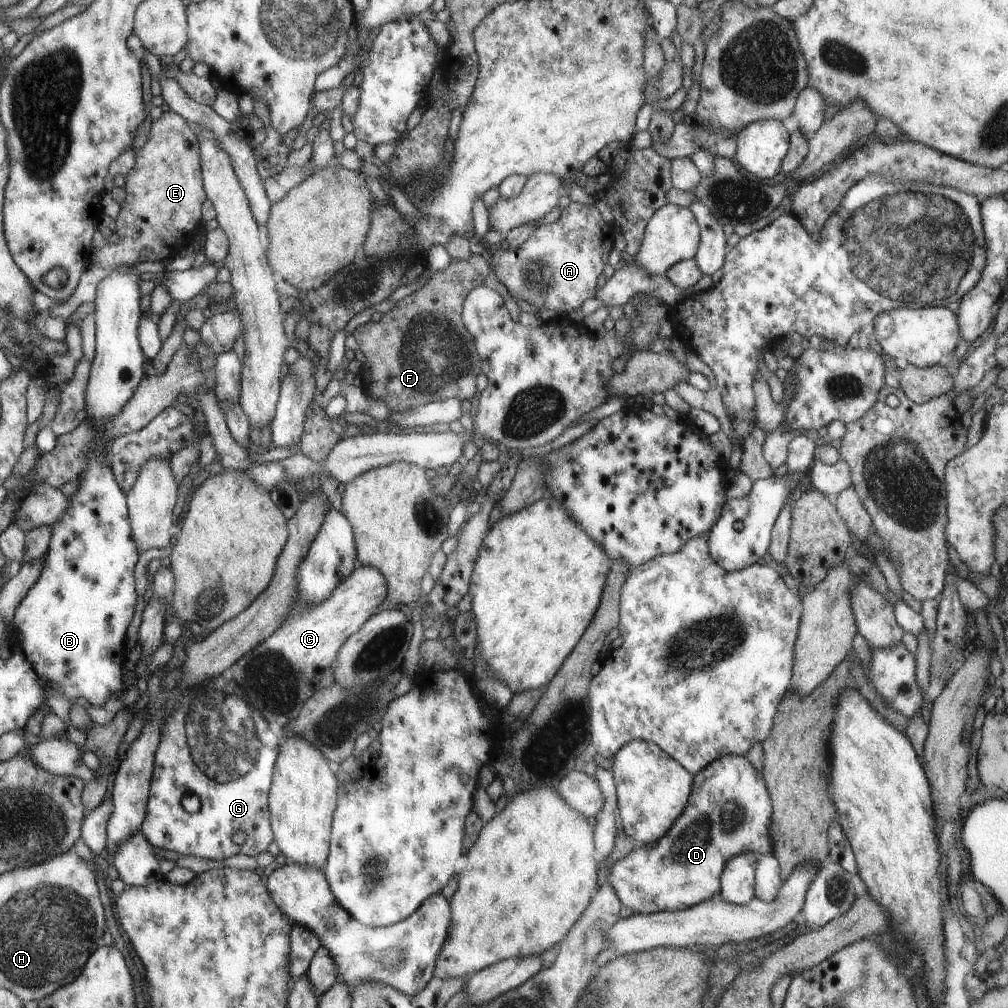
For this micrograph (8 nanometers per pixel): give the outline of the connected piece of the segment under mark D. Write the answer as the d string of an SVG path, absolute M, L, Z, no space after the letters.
M745 755L719 756L702 771L695 773L689 802L682 815L674 821L670 831L658 843L643 844L620 860L615 860L606 869L605 882L613 890L619 905L627 907L632 914L674 912L694 907L695 904L711 899L715 893L719 893L722 869L728 859L743 852L752 851L757 855L767 855L773 851L769 834L772 808L761 772L749 763Z

